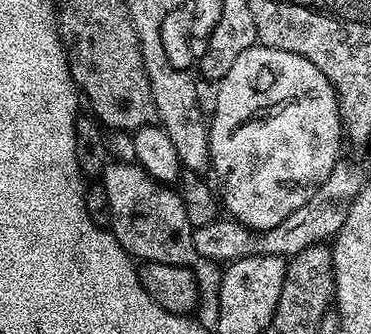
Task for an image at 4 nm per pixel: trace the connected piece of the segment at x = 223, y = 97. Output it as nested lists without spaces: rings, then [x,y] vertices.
[[[261,45],[244,49],[244,53],[240,53],[240,58],[232,64],[232,69],[228,69],[228,73],[220,80],[217,87],[218,96],[214,99],[214,119],[212,115],[208,126],[210,128],[212,171],[213,174],[218,174],[218,179],[222,182],[222,191],[220,187],[221,202],[224,204],[225,210],[226,207],[230,210],[227,211],[229,218],[234,221],[243,223],[244,226],[250,227],[254,231],[273,229],[276,225],[280,225],[284,218],[291,216],[296,209],[304,206],[332,173],[333,167],[340,162],[341,155],[338,154],[342,151],[344,128],[342,126],[342,114],[338,111],[338,93],[328,77],[324,77],[324,73],[320,73],[320,69],[316,69],[316,65],[312,65],[312,61],[308,61],[304,56],[284,49],[272,49]]]

